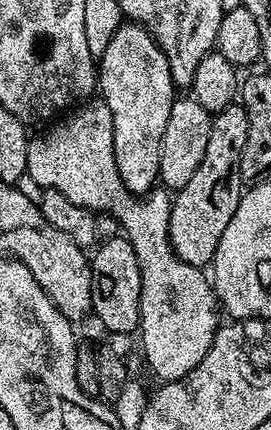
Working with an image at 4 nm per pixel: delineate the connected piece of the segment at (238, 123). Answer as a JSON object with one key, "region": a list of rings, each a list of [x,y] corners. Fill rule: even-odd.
{"region":[[[240,102],[227,105],[213,116],[211,135],[207,138],[207,154],[203,154],[203,162],[191,174],[191,182],[187,186],[176,189],[170,206],[170,244],[174,253],[185,263],[198,266],[209,266],[213,263],[213,255],[219,246],[219,238],[223,238],[223,230],[227,230],[231,218],[241,201],[243,185],[239,174],[239,162],[243,158],[243,146],[247,143],[247,114]]]}

